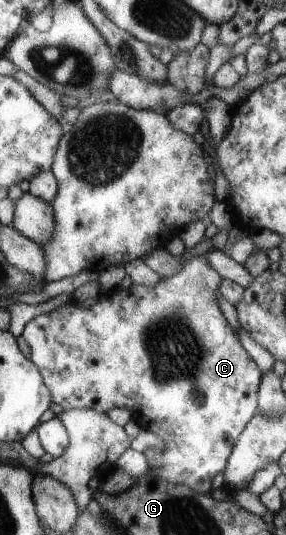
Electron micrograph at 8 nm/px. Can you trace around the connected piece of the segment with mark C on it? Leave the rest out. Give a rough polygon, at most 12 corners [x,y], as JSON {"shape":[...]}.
{"shape":[[200,254],[22,333],[53,403],[127,408],[213,491],[259,366]]}

